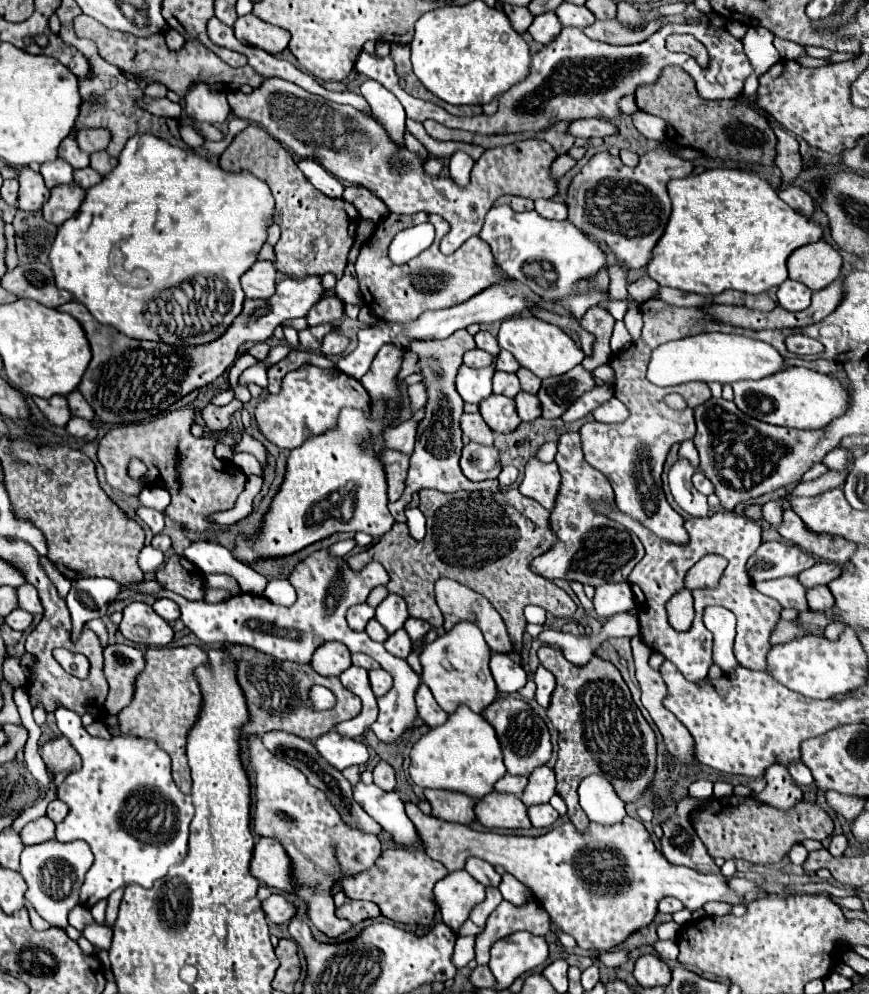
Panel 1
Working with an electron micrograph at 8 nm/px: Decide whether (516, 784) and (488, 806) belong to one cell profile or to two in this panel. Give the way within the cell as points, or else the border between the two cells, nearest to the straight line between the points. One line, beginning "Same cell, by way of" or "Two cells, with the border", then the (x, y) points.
Two cells, with the border (493, 791), (515, 794), (516, 796), (521, 797)

